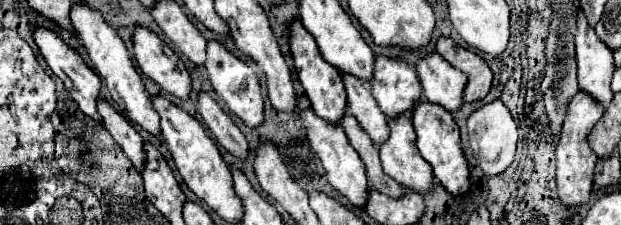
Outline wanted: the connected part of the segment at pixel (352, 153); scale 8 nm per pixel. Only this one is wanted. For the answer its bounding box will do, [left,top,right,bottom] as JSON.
[297,107,369,207]

